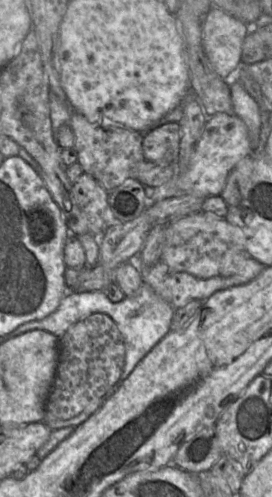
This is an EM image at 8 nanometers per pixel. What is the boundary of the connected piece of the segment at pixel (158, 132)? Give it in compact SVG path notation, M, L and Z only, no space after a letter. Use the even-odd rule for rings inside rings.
M171 122L153 126L144 133L142 148L144 159L161 164L178 162L181 129L179 123Z

